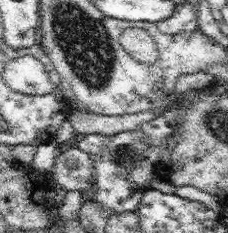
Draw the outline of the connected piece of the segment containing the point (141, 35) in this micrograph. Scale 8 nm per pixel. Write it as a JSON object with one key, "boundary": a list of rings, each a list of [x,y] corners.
{"boundary":[[[144,26],[126,28],[119,40],[124,50],[143,64],[153,64],[159,58],[157,42]]]}

